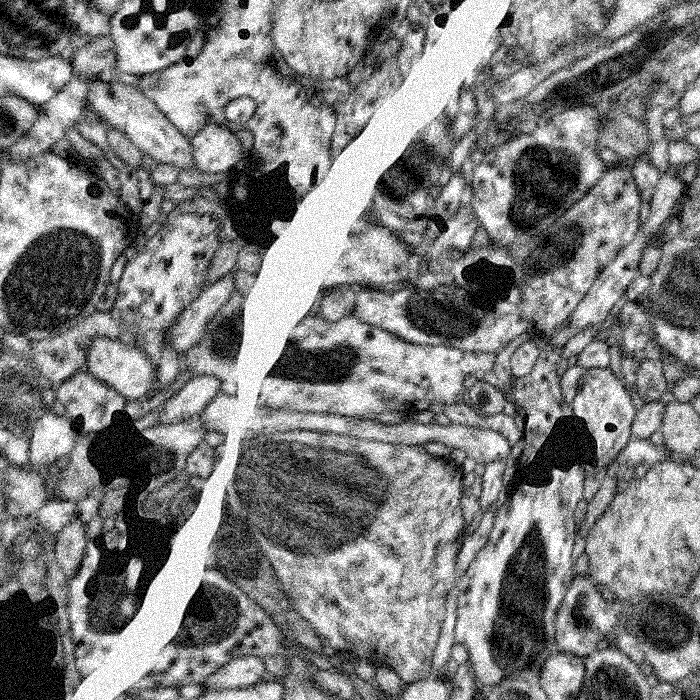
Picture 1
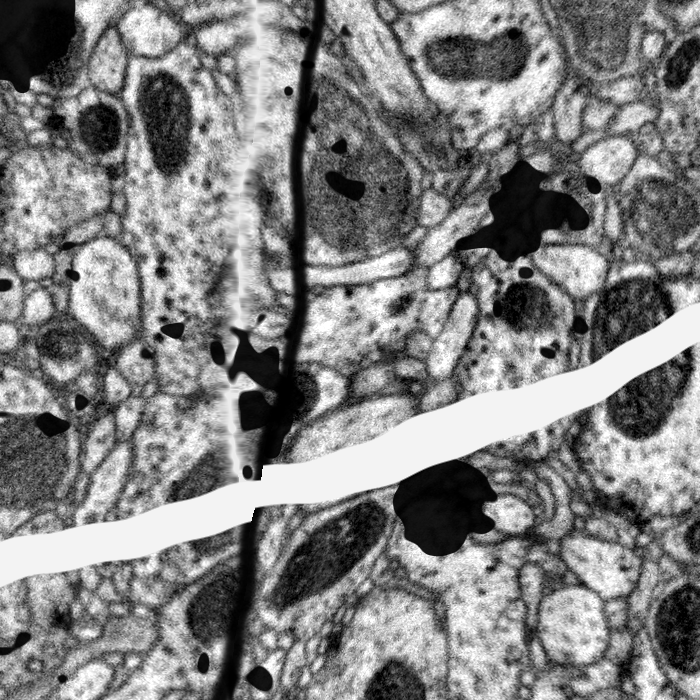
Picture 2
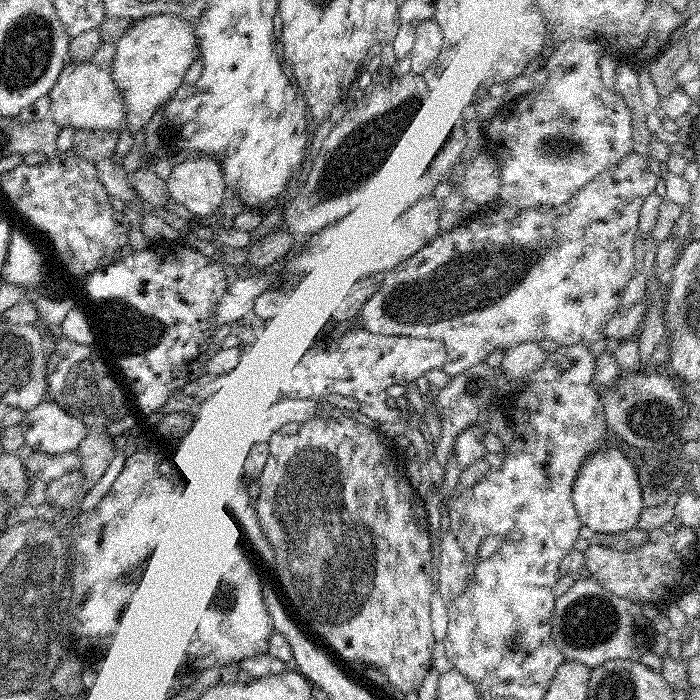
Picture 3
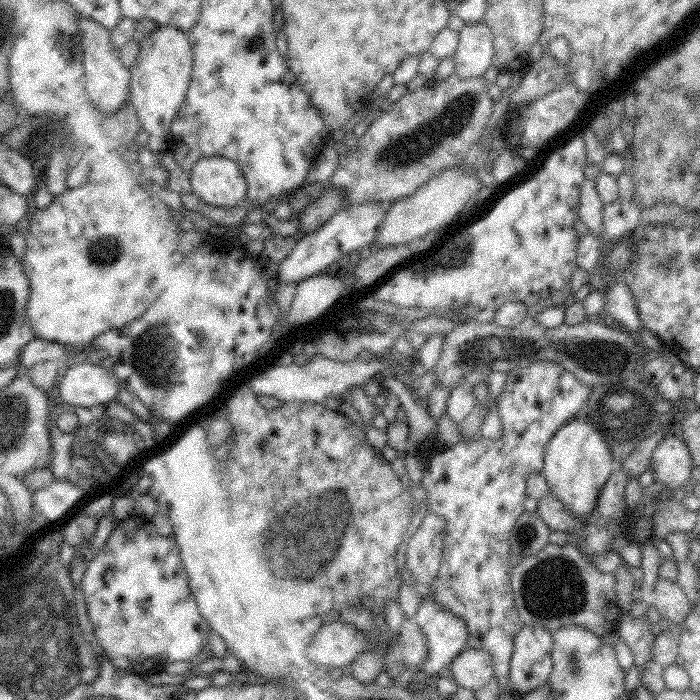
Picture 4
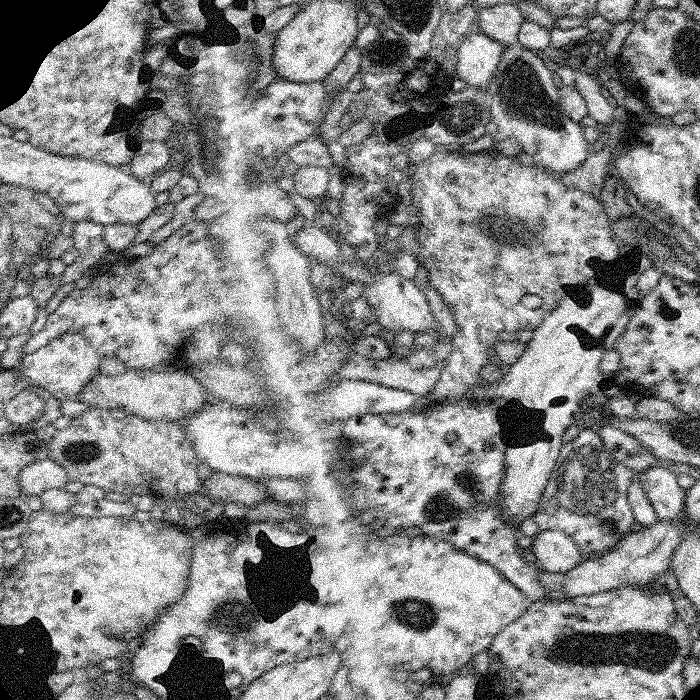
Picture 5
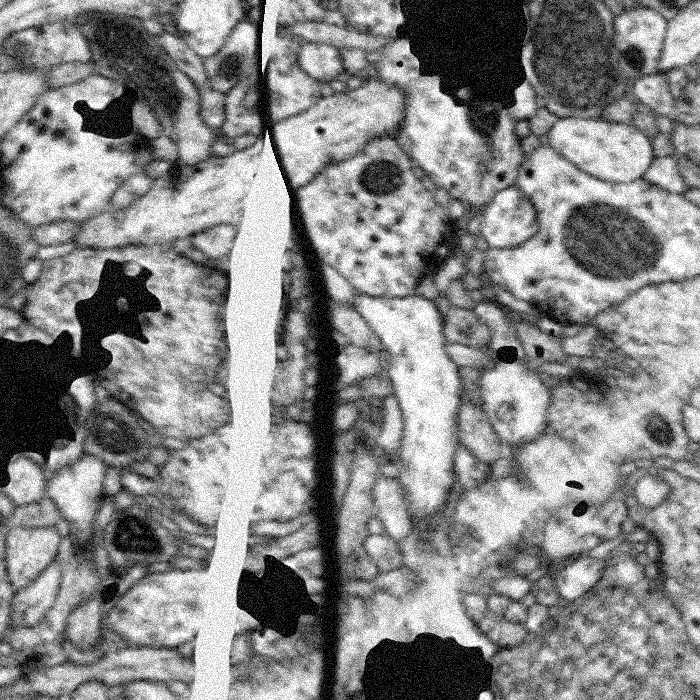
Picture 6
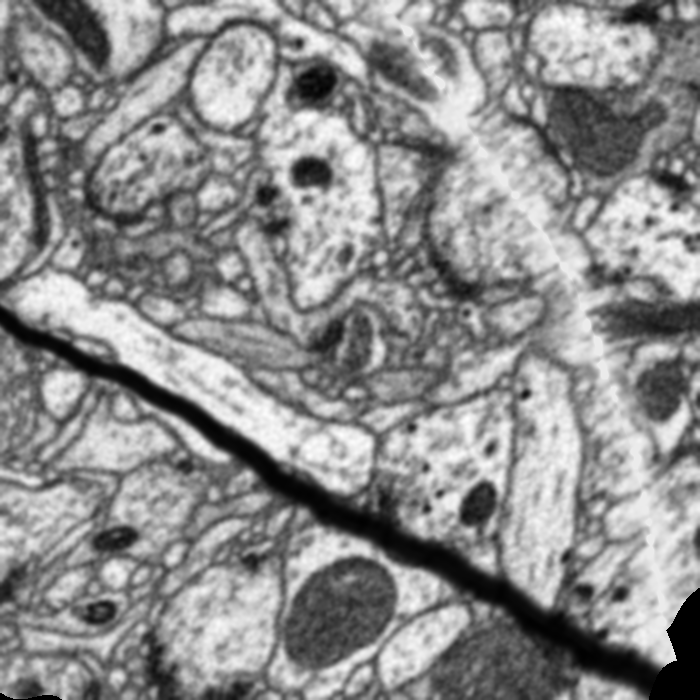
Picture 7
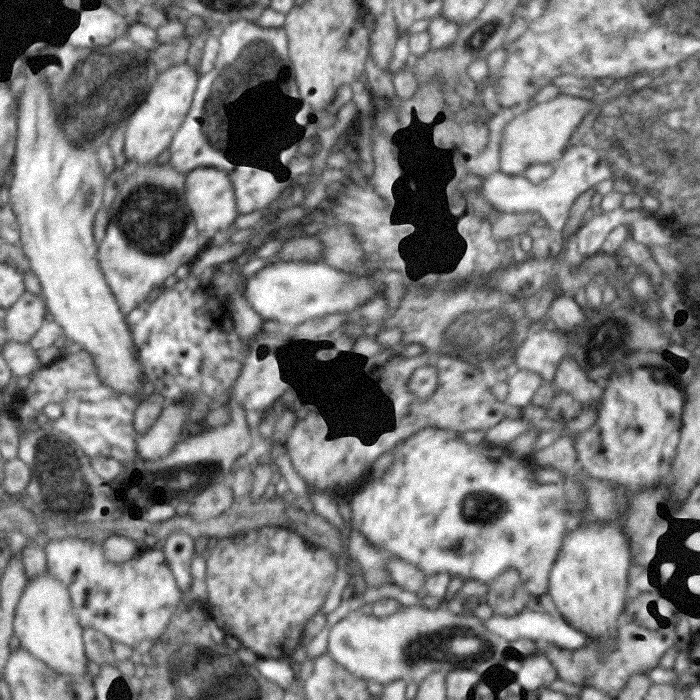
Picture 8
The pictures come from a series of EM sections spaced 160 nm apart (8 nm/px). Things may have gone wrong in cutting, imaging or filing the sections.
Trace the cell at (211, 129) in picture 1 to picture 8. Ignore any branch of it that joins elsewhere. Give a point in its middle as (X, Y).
(209, 193)

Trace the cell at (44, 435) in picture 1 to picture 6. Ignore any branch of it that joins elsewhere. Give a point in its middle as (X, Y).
(214, 6)

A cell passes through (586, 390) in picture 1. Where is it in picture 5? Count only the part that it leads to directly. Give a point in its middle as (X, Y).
(310, 46)

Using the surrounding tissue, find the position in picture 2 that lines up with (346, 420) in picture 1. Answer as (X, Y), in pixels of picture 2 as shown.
(347, 281)

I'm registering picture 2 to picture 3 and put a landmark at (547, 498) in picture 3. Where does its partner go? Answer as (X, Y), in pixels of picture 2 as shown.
(161, 257)

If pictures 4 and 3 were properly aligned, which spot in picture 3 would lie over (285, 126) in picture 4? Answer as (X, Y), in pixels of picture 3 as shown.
(277, 128)

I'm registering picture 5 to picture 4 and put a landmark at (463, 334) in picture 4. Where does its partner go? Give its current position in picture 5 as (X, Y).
(271, 225)

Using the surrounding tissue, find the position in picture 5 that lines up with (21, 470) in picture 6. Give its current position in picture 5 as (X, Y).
(504, 32)

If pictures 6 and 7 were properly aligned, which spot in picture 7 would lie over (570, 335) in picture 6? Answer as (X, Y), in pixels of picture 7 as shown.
(277, 521)

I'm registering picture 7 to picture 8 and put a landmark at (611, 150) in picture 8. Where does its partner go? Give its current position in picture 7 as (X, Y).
(36, 397)

